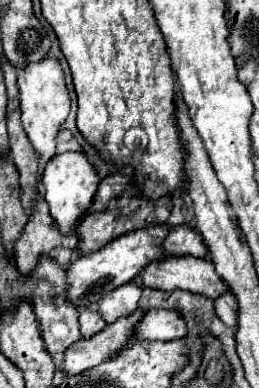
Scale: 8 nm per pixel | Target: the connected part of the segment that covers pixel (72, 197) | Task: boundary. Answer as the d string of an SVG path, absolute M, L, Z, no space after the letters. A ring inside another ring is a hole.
M65 152L61 156L55 156L51 162L47 162L43 172L43 186L45 186L45 202L49 206L51 218L61 230L61 234L73 234L79 220L87 214L87 210L93 204L97 186L101 178L97 170L89 164L87 156L83 152Z

